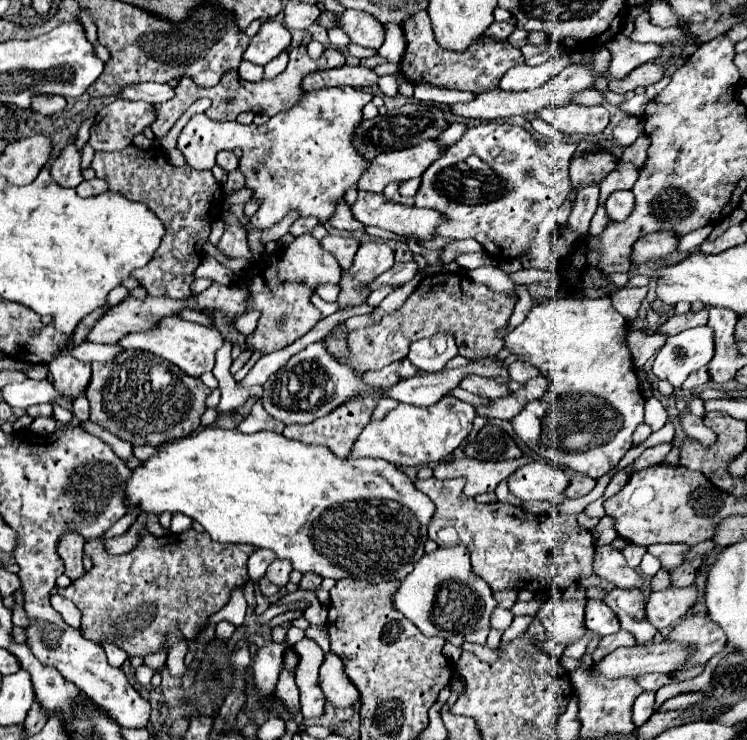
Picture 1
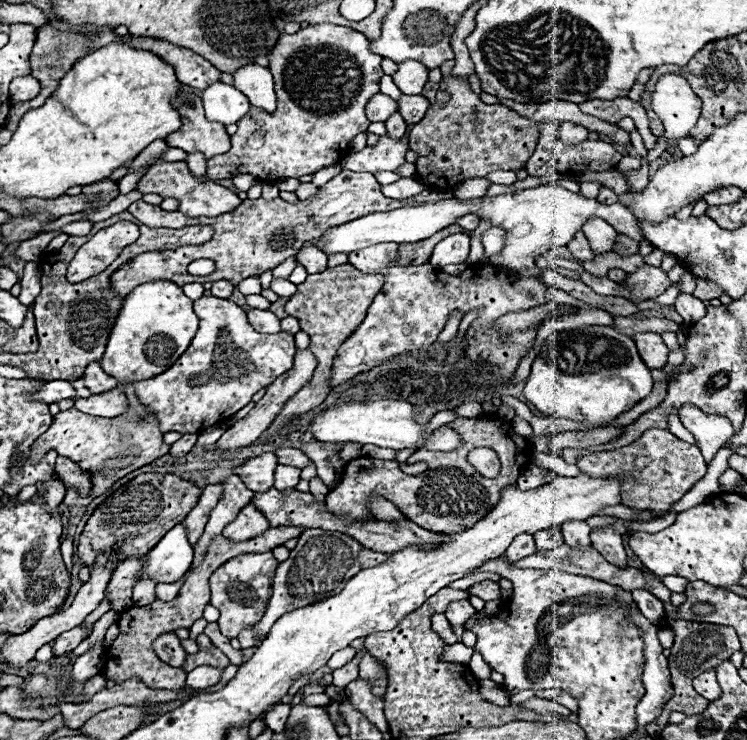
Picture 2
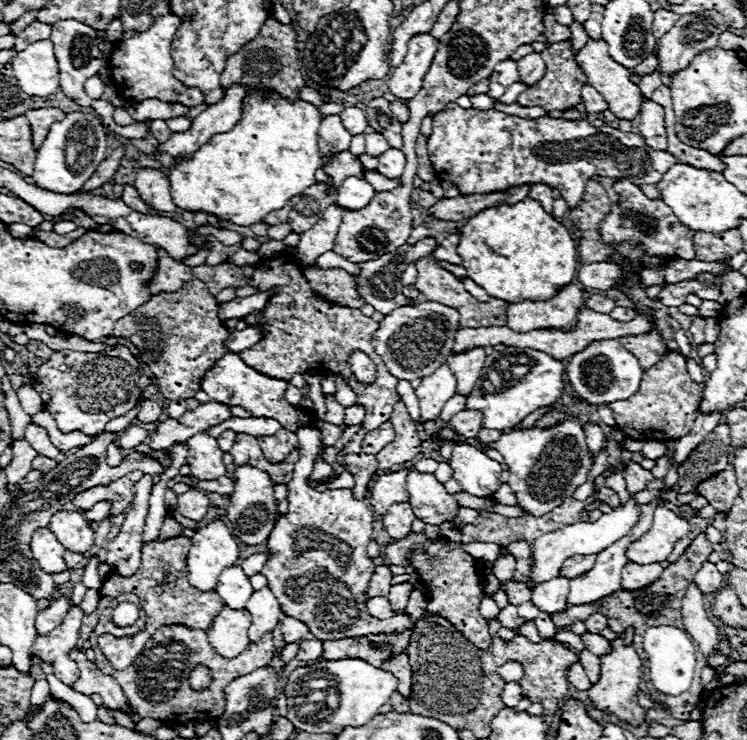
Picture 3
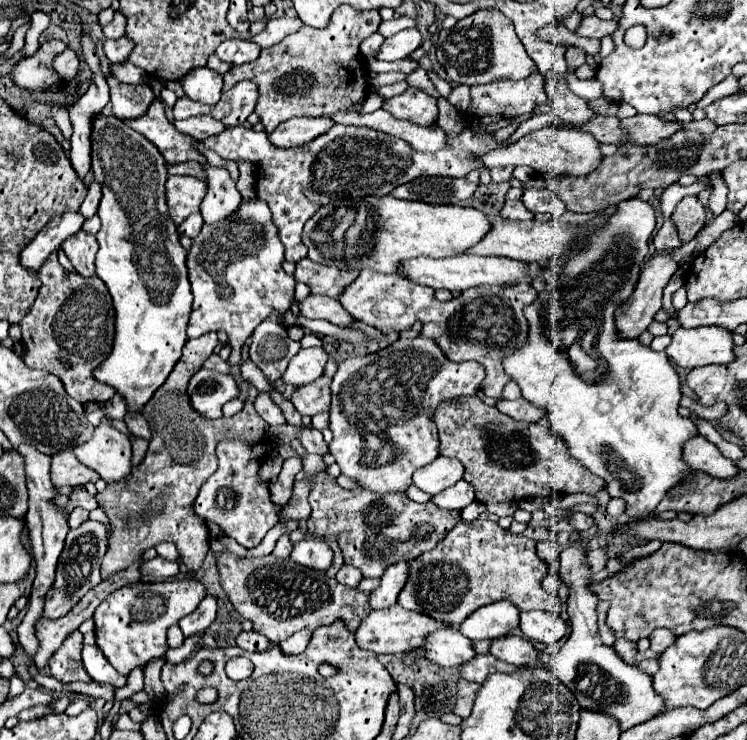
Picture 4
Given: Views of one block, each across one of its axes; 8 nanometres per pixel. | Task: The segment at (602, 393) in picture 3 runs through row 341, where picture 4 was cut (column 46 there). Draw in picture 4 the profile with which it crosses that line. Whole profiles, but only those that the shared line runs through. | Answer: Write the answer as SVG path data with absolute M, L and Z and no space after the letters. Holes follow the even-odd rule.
M86 520L78 528L68 532L64 552L56 570L56 582L52 592L48 592L48 618L60 618L70 612L70 608L96 584L100 584L100 562L108 550L108 528L102 522Z

